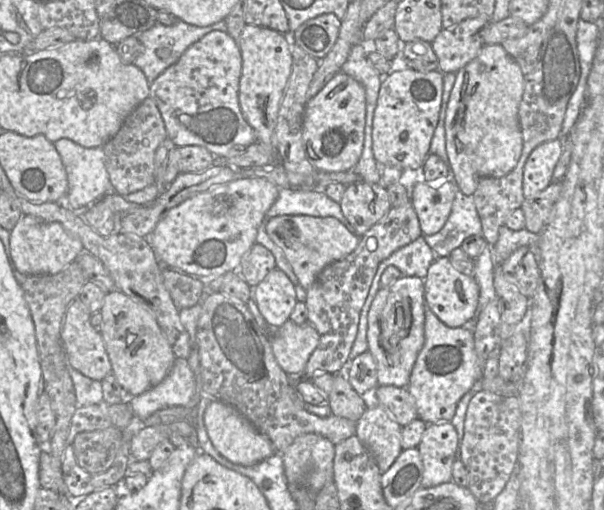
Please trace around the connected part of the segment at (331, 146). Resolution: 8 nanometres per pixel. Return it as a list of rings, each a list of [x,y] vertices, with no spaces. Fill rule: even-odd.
[[[338,72],[306,103],[302,140],[308,160],[318,171],[341,172],[353,169],[362,153],[365,123],[364,87],[351,76]]]

